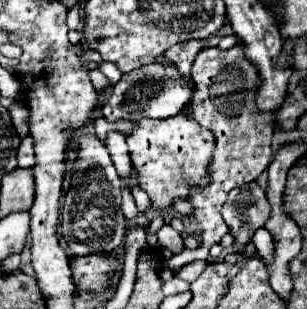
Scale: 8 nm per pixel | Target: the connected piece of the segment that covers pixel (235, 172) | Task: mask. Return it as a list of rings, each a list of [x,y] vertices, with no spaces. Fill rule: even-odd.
[[[238,43],[228,51],[222,51],[218,47],[202,49],[202,53],[198,53],[192,65],[192,81],[196,85],[196,93],[194,93],[194,103],[190,107],[190,117],[194,117],[202,127],[214,133],[216,149],[214,149],[214,161],[210,165],[212,183],[206,189],[194,189],[190,195],[190,203],[194,205],[192,217],[194,221],[198,221],[202,231],[202,245],[194,250],[185,248],[180,253],[174,254],[170,263],[166,263],[174,273],[184,263],[208,257],[208,249],[214,243],[220,243],[220,239],[228,233],[220,213],[228,193],[234,187],[256,181],[272,159],[270,141],[274,135],[274,121],[270,113],[262,113],[256,107],[254,91],[260,85],[260,75],[256,65],[252,65],[246,59],[242,43]]]

